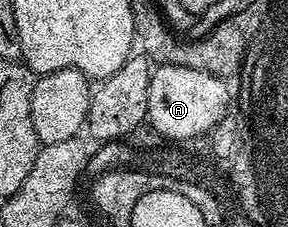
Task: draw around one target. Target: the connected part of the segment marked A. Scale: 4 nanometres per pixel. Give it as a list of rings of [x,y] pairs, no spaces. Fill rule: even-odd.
[[[168,65],[163,67],[159,77],[150,80],[148,95],[148,113],[156,122],[156,127],[163,129],[163,135],[180,136],[189,140],[195,132],[211,125],[215,128],[225,115],[230,112],[228,103],[234,100],[230,85],[190,66]]]

